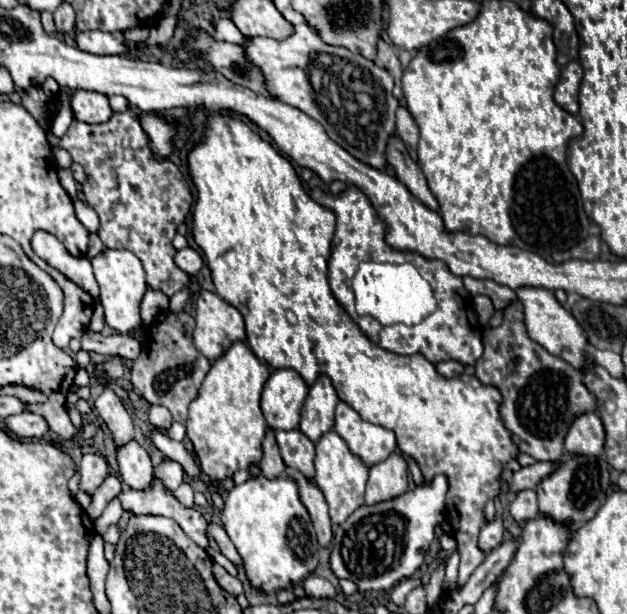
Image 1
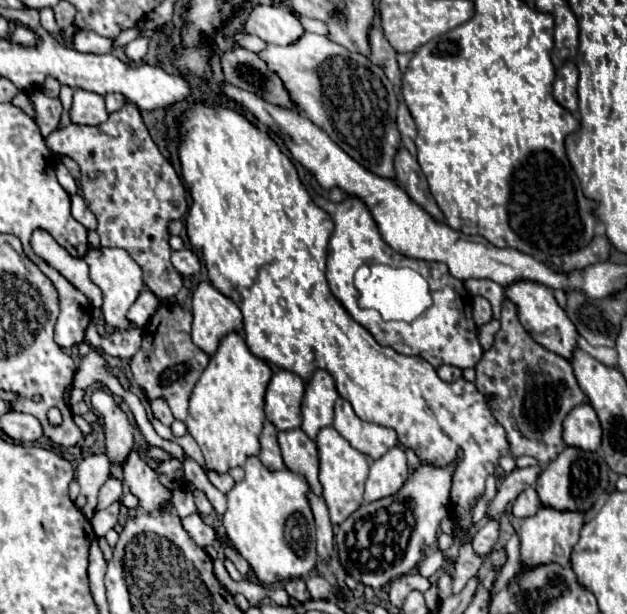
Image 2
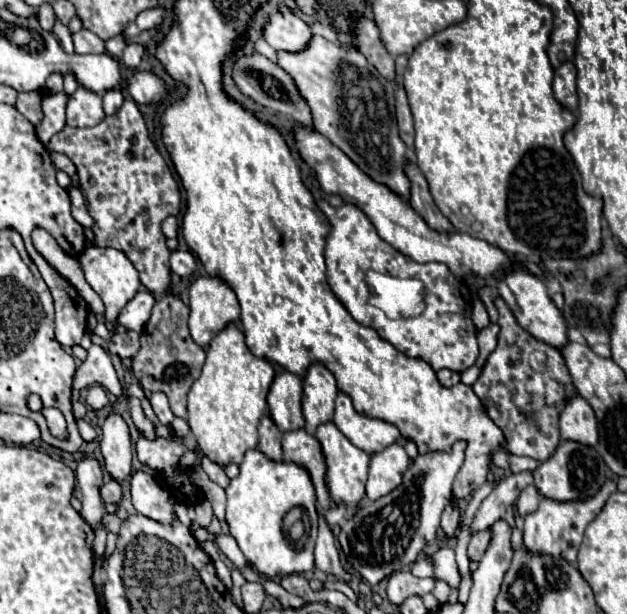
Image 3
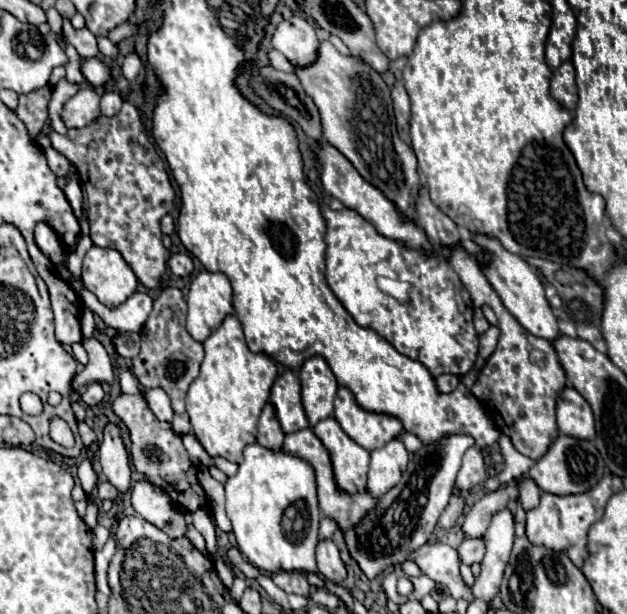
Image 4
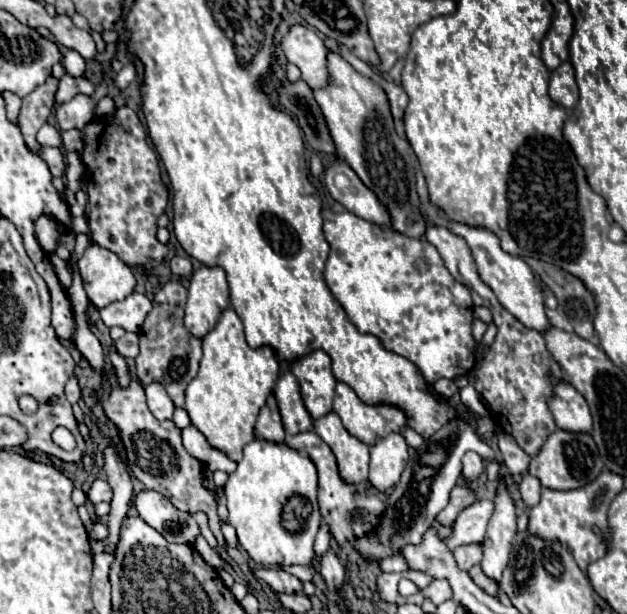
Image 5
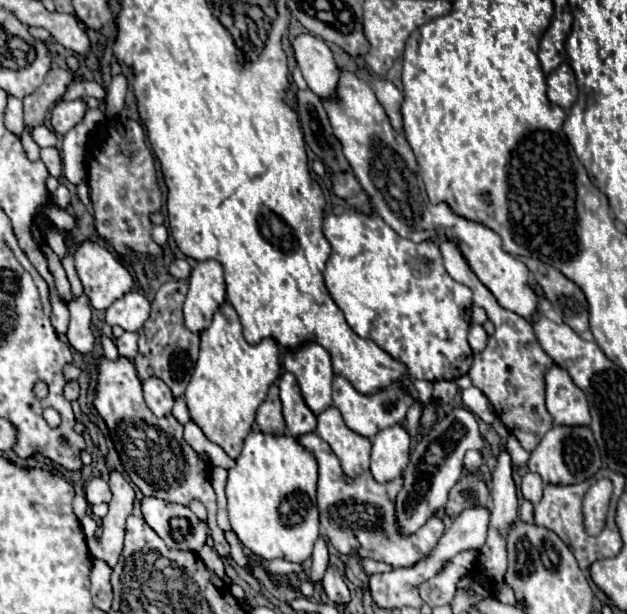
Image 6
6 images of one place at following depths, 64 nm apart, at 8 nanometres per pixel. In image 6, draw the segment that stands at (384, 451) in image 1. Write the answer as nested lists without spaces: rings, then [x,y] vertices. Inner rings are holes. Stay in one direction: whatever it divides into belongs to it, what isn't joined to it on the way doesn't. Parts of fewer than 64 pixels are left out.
[[[334,376],[332,392],[334,392],[332,394],[334,406],[342,412],[346,426],[366,438],[372,438],[376,432],[380,432],[382,428],[388,428],[392,424],[402,424],[406,420],[408,408],[414,402],[414,398],[408,394],[408,390],[400,382],[392,382],[386,388],[380,388],[372,394],[360,394],[344,376]]]

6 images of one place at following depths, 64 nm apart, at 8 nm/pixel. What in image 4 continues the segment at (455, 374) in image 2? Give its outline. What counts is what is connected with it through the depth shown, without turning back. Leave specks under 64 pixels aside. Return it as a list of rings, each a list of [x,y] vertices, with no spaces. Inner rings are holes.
[[[444,374],[444,376],[438,376],[436,378],[436,386],[442,394],[448,394],[448,392],[454,392],[456,386],[458,386],[460,378],[458,376],[452,376],[452,374]]]

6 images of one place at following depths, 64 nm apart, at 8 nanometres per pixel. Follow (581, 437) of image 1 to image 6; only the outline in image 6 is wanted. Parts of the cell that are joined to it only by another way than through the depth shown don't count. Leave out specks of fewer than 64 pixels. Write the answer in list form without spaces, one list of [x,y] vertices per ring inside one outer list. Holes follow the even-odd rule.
[[[552,366],[546,372],[546,408],[556,424],[590,424],[588,398],[560,366]]]

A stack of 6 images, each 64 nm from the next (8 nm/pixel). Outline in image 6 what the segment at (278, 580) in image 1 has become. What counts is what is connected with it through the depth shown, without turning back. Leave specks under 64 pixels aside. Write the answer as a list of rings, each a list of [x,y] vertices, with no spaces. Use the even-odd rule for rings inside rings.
[[[254,428],[246,440],[240,456],[236,458],[236,466],[228,470],[226,482],[226,498],[228,498],[228,516],[232,530],[238,540],[248,546],[256,556],[266,560],[284,558],[288,562],[302,564],[312,556],[314,542],[318,540],[318,510],[316,510],[316,458],[308,452],[294,436],[282,434],[266,434]]]

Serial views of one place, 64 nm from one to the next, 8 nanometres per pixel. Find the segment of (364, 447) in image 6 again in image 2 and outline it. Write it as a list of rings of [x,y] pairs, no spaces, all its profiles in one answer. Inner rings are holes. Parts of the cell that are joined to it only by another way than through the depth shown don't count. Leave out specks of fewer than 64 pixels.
[[[332,426],[322,428],[316,438],[320,452],[320,482],[324,490],[324,502],[330,510],[330,522],[344,522],[360,504],[364,496],[364,482],[368,476],[368,458],[350,446],[346,438],[342,438]]]

